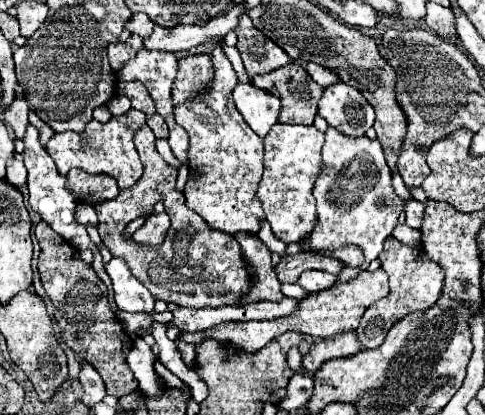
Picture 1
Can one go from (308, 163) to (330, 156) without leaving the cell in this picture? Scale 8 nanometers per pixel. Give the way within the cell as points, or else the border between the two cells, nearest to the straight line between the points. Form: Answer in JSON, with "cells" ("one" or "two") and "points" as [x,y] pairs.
{"cells":"two","points":[[305,241],[309,238],[309,235],[313,232],[313,227],[317,224],[316,201],[312,190],[321,172],[321,149],[325,142],[325,134]]}

